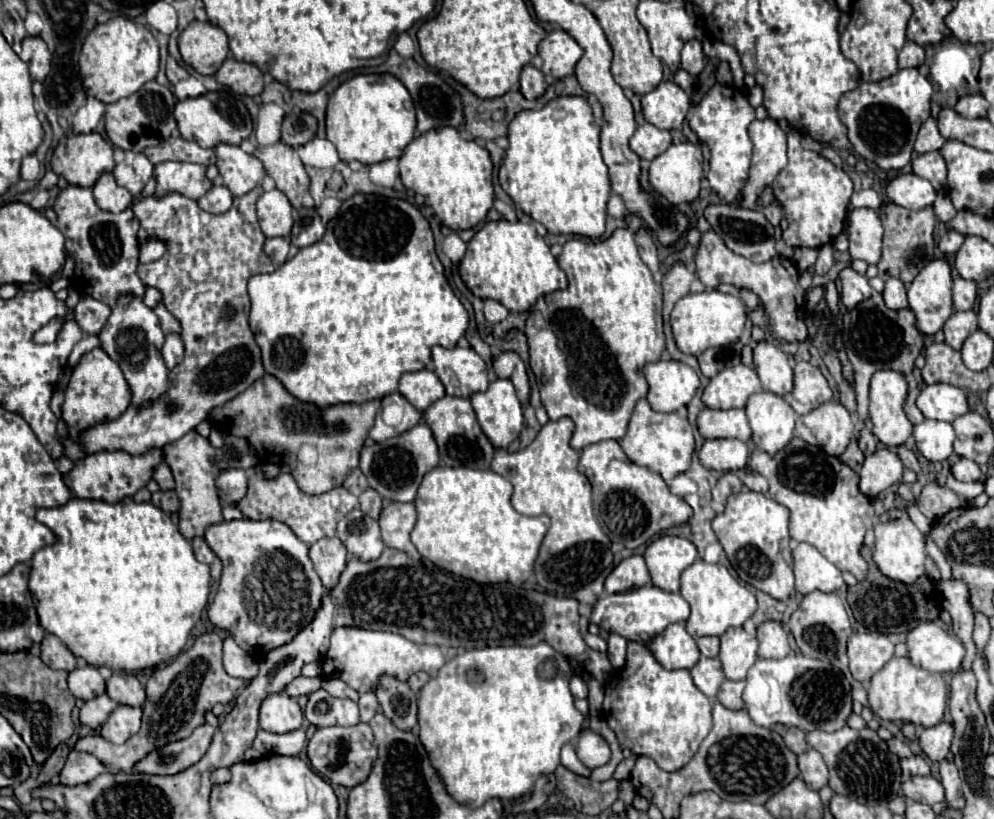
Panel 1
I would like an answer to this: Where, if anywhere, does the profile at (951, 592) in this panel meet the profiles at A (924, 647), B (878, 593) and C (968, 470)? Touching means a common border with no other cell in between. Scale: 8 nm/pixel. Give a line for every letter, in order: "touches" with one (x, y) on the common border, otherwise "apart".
A: touches (963, 647)
B: touches (939, 592)
C: apart

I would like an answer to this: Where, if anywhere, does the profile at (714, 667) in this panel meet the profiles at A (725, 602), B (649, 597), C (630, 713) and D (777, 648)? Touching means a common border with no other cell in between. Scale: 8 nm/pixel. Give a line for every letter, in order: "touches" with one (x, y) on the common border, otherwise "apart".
A: apart
B: apart
C: touches (696, 685)
D: apart

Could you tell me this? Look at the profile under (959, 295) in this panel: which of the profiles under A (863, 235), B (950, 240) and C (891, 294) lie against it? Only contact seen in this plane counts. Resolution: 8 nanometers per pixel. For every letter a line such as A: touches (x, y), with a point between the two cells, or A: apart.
A: apart
B: apart
C: apart

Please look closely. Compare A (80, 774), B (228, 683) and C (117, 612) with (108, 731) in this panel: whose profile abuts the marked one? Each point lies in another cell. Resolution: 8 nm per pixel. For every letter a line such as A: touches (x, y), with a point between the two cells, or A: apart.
A: apart
B: touches (126, 739)
C: apart

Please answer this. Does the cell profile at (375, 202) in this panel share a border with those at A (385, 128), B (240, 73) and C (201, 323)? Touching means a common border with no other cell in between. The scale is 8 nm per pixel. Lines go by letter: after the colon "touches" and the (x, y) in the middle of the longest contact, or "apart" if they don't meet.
A: apart
B: apart
C: touches (260, 351)

